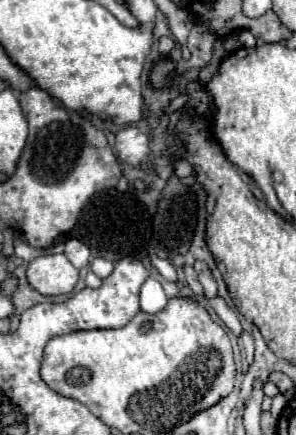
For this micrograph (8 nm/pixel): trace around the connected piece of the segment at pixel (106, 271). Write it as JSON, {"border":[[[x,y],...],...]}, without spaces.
{"border":[[[95,258],[95,260],[91,262],[91,270],[93,270],[99,278],[107,278],[107,276],[113,272],[113,268],[115,268],[115,264],[109,262],[109,260],[105,260],[105,258]]]}

